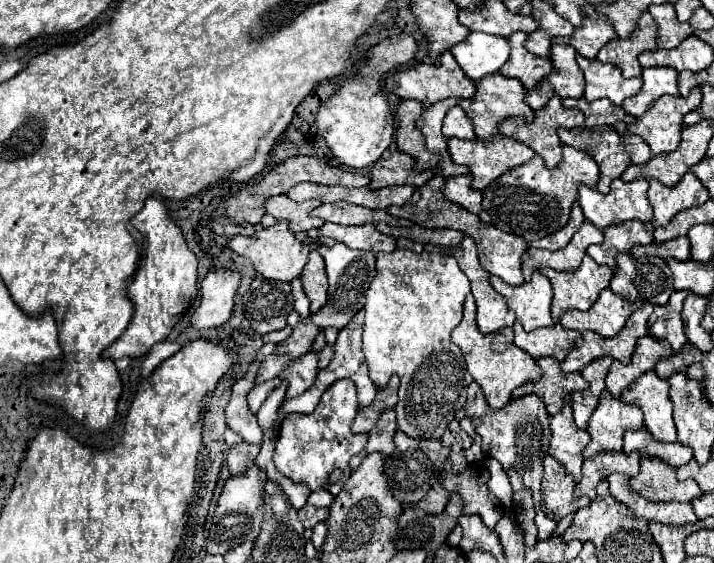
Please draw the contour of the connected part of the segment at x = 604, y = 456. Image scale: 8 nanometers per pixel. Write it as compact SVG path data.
M599 453L591 459L585 459L583 463L583 479L577 483L577 495L587 495L589 499L595 497L595 487L601 479L605 479L609 473L619 471L629 477L635 477L639 473L639 453Z

